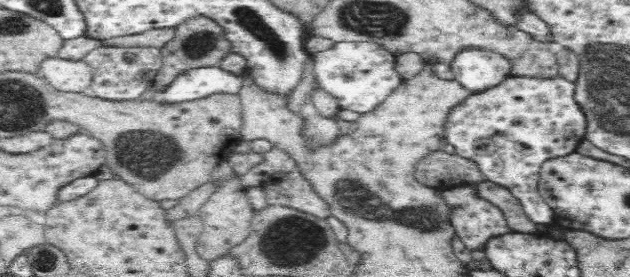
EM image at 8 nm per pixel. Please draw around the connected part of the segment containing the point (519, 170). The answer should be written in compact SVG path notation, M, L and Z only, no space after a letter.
M515 76L483 93L466 95L463 101L455 104L448 111L444 121L442 132L448 143L447 149L451 149L461 158L475 161L487 181L509 189L511 194L521 202L527 218L535 225L551 226L556 220L554 211L538 193L541 165L553 157L563 157L576 152L577 144L582 140L579 137L584 137L586 120L572 98L574 87L574 82L562 77L537 79Z

